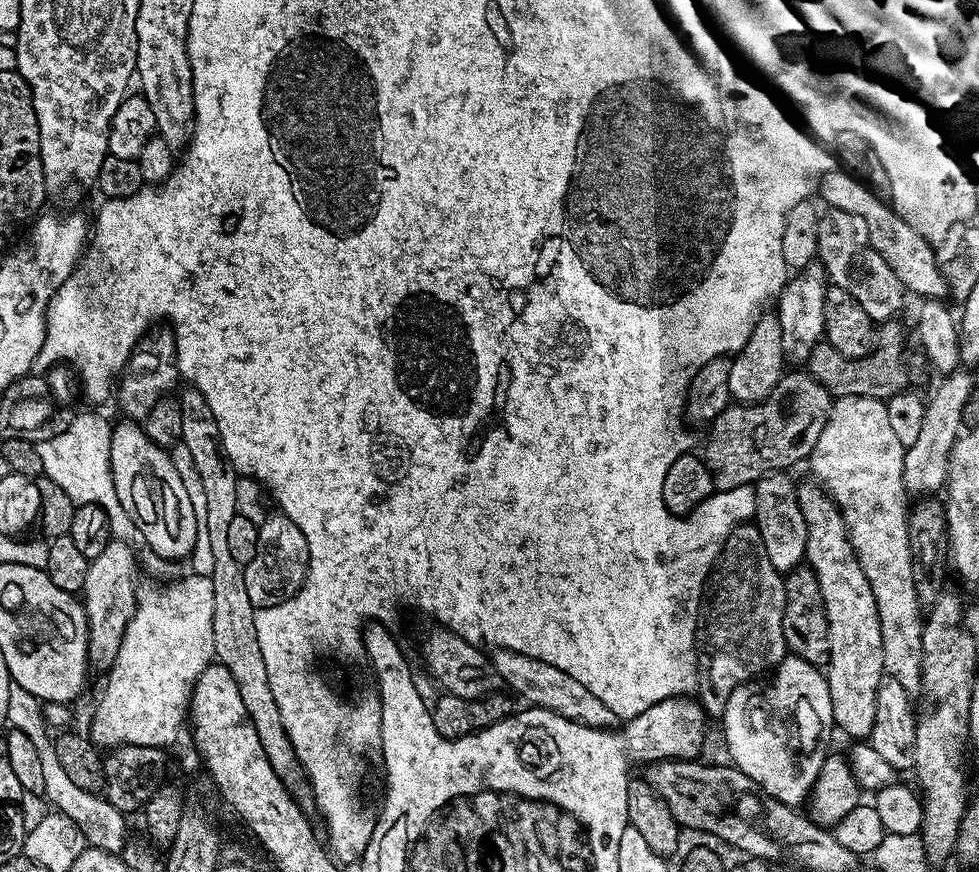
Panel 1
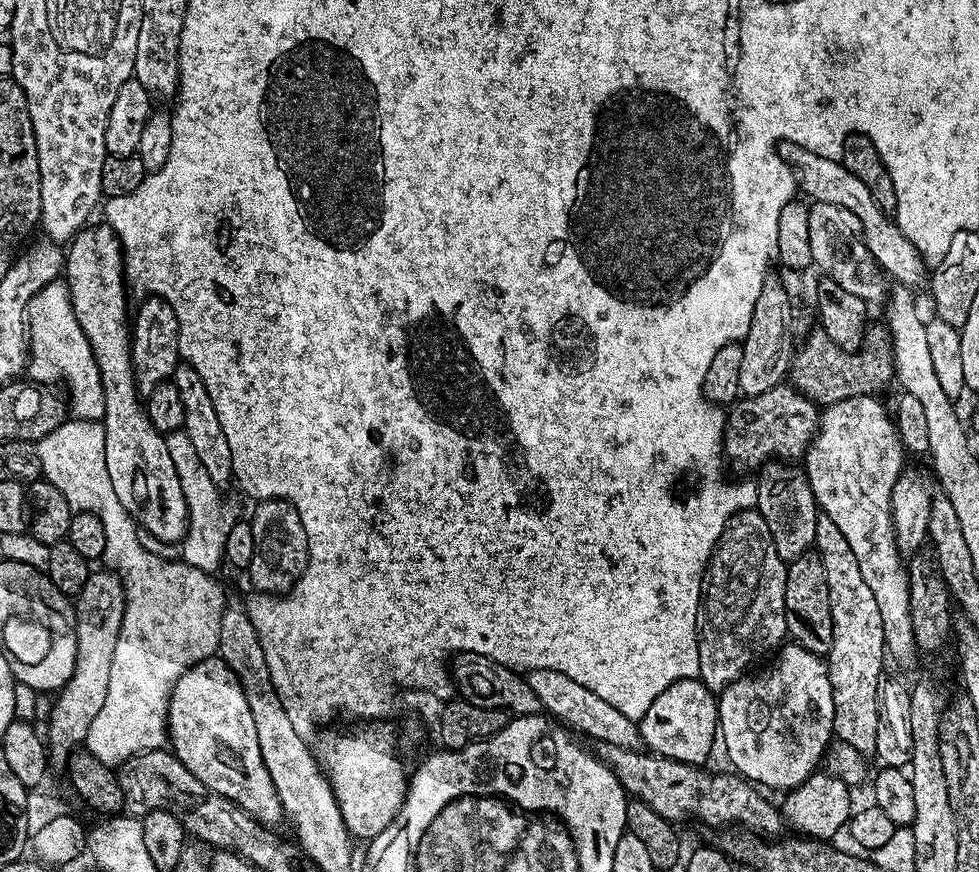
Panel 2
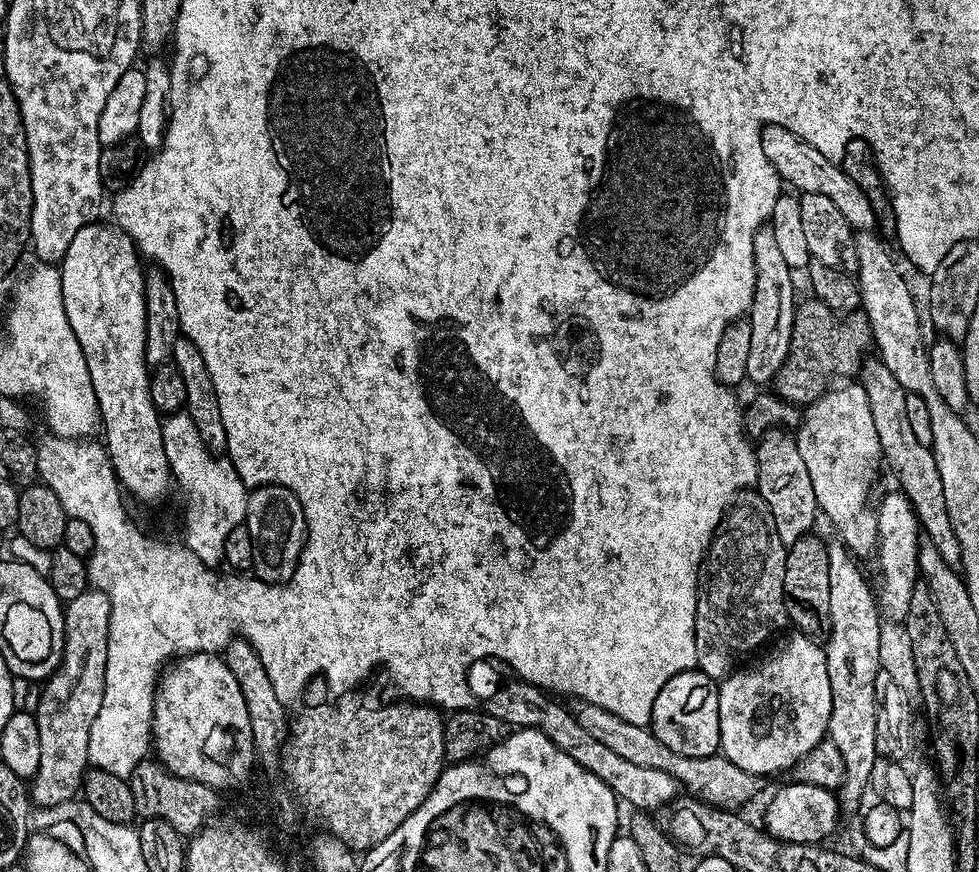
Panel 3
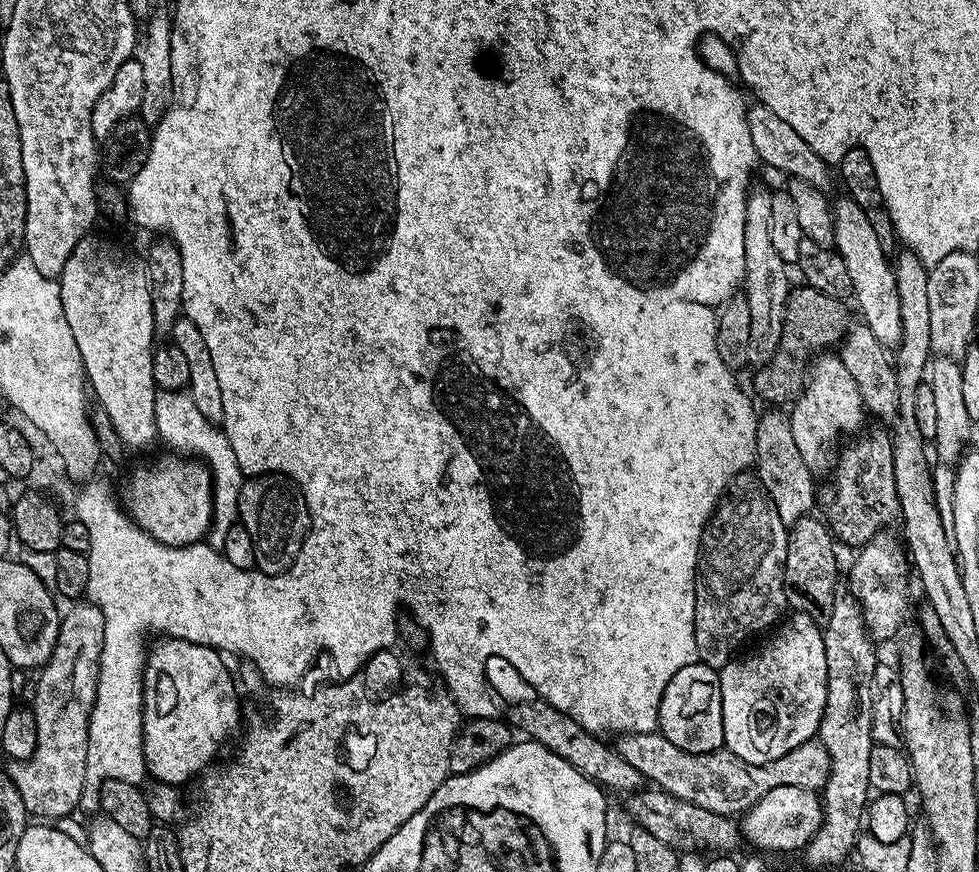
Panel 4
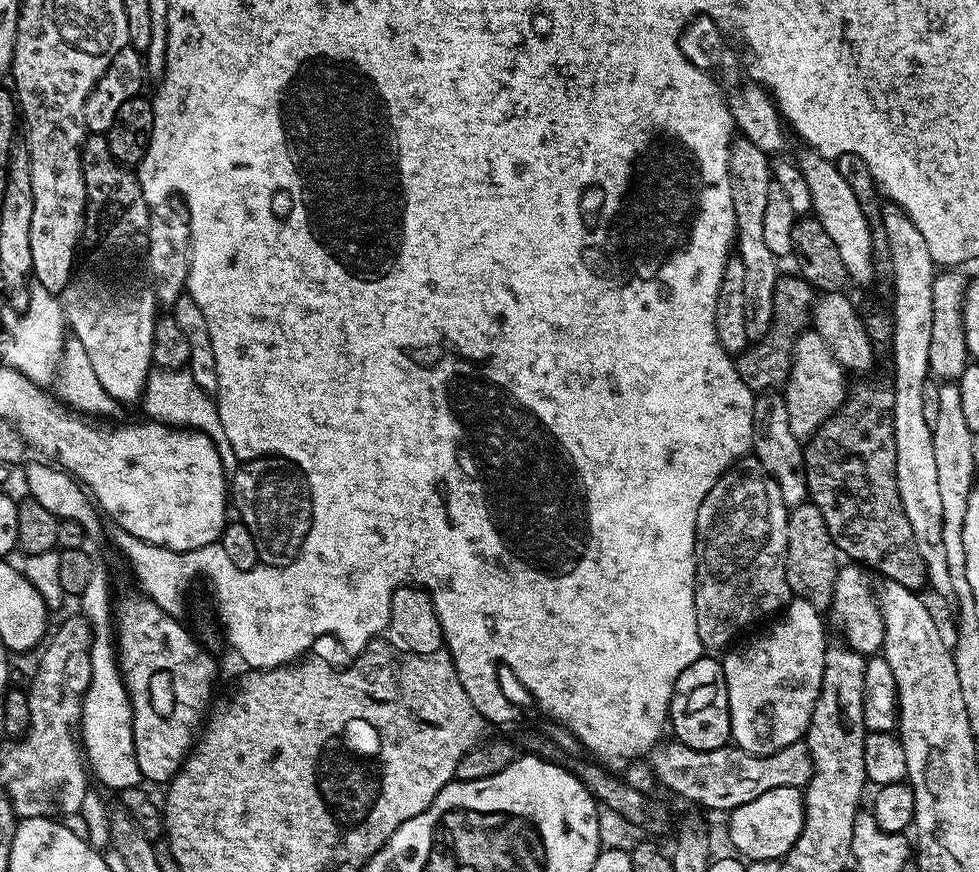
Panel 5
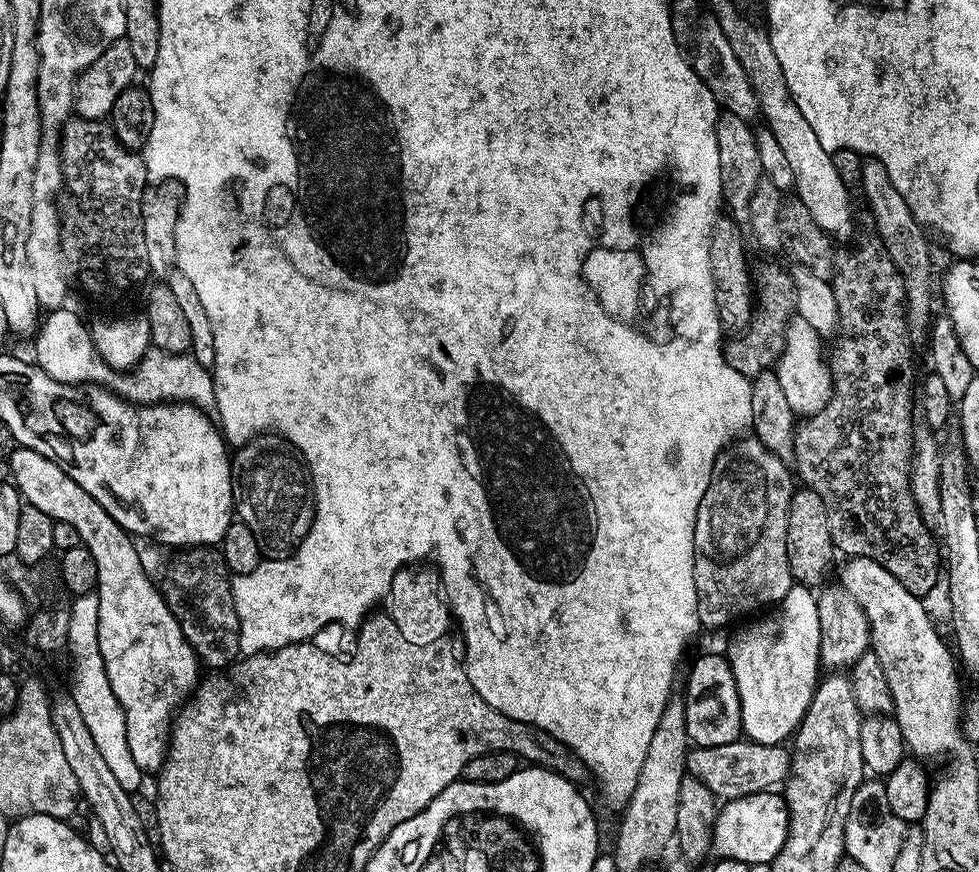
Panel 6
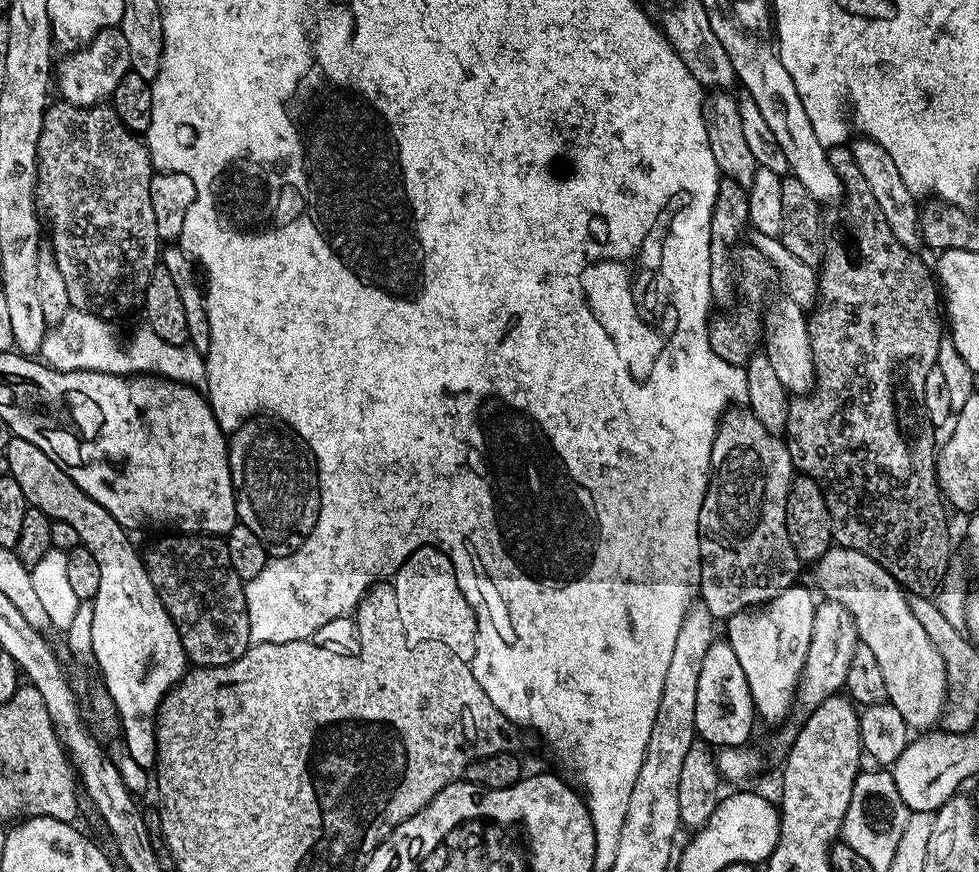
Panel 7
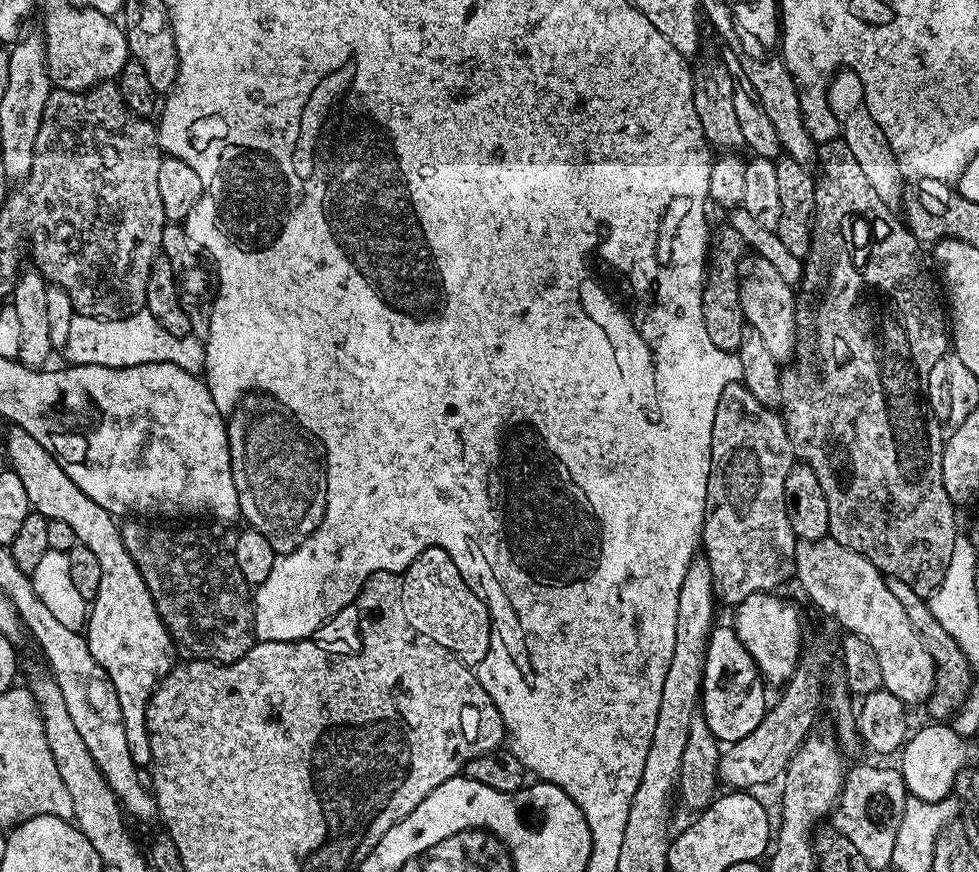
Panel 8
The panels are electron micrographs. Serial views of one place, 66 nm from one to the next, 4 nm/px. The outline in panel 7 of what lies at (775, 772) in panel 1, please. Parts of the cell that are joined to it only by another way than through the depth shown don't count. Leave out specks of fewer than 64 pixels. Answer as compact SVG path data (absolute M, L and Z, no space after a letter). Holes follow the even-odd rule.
M797 582L782 590L782 594L778 594L773 600L767 600L765 604L749 611L734 614L726 621L727 642L734 654L738 654L738 662L742 662L746 682L754 685L753 702L757 717L768 724L779 725L789 719L796 702L798 682L806 666L810 636L814 634L812 614L818 600L817 597L812 597L813 589L803 588L802 584Z

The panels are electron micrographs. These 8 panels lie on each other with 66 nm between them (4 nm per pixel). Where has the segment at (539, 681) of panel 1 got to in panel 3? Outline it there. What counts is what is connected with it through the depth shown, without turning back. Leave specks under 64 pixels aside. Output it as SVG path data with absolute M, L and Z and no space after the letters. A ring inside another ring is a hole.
M577 703L574 715L578 726L587 730L596 741L605 744L609 750L614 750L621 758L637 763L638 766L650 766L650 770L666 770L676 779L677 785L684 784L691 795L716 805L718 808L729 810L739 809L739 804L752 800L759 790L761 781L754 774L742 770L742 766L734 766L722 754L707 756L706 758L686 758L683 754L674 754L670 746L662 746L658 738L652 733L651 727L634 722L626 722L626 718L618 718L618 714L610 714L610 710L602 710L602 706Z

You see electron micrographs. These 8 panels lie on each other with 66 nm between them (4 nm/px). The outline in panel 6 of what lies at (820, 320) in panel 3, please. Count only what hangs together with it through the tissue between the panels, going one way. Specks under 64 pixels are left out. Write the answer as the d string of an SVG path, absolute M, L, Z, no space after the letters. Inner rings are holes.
M770 262L764 265L758 272L756 288L756 305L751 323L743 332L733 335L732 340L723 345L726 362L738 374L755 378L762 373L775 369L785 346L785 330L788 323L796 313L797 287L791 271L785 267Z

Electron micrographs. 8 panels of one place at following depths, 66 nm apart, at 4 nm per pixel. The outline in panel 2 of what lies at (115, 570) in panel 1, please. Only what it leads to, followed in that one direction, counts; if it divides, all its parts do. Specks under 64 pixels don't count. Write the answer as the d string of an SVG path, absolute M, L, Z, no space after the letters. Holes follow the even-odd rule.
M111 570L103 571L93 571L91 576L86 578L85 585L74 600L76 610L74 672L70 674L70 678L55 697L57 700L52 704L52 713L48 716L48 732L46 731L46 747L53 765L68 764L69 757L83 745L86 734L90 730L90 722L94 722L94 714L98 714L98 710L102 710L102 705L106 702L106 690L110 686L110 665L114 662L114 646L118 646L118 634L124 617L124 584L117 573Z

